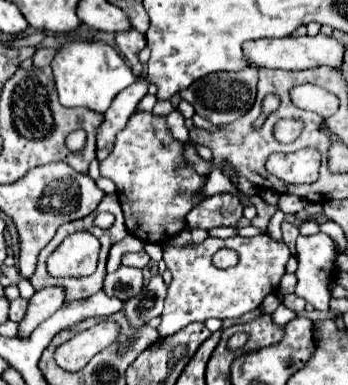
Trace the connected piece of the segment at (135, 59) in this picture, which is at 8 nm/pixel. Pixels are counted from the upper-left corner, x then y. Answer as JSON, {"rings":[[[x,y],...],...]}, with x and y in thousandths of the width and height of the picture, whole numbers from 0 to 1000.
{"rings":[[[376,75],[365,86],[336,86],[336,117],[342,117],[342,132],[348,143],[371,158],[376,169],[376,184],[405,200],[411,195],[411,169],[399,158],[399,132],[417,122],[417,91],[399,86],[394,75]]]}

